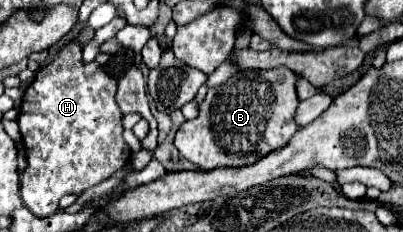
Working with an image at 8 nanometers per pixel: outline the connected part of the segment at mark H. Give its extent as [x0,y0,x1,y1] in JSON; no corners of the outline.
[19,40,133,216]

